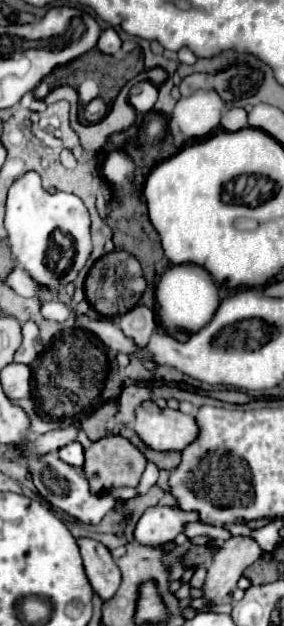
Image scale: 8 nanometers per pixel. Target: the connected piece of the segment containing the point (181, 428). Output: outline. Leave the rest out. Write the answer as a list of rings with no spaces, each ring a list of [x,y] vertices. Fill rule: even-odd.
[[[145,400],[135,408],[133,430],[147,448],[159,452],[183,450],[193,438],[197,438],[193,416],[173,408],[161,410],[153,400]]]

